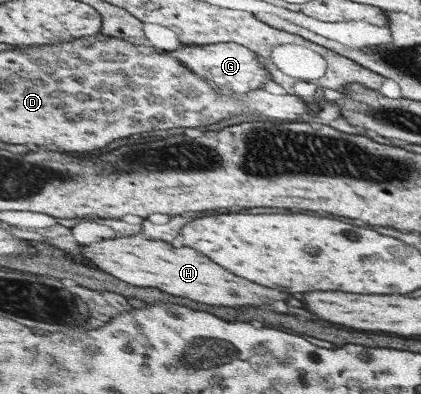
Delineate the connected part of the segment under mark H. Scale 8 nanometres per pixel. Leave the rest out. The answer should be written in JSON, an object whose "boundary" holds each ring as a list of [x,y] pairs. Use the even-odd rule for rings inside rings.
{"boundary":[[[118,237],[118,239],[104,239],[96,245],[84,247],[84,257],[94,263],[98,269],[108,271],[110,275],[132,283],[132,285],[146,285],[156,287],[160,291],[168,291],[172,295],[182,295],[198,303],[206,305],[224,305],[224,307],[240,307],[240,305],[262,305],[266,299],[288,299],[290,295],[266,289],[256,285],[248,279],[236,277],[224,267],[212,263],[208,257],[198,253],[190,247],[170,247],[164,241],[150,241],[142,237]]]}

